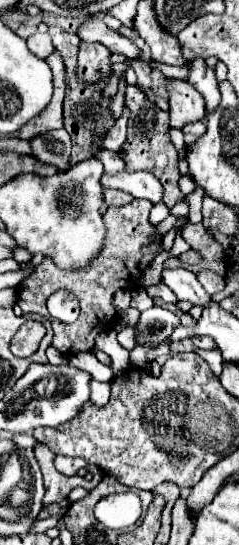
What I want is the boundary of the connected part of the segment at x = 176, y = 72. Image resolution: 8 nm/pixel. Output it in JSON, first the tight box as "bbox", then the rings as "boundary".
{"bbox":[149,61,189,79],"boundary":[[[152,61],[149,62],[151,67],[157,68],[162,72],[163,75],[169,78],[179,78],[179,79],[188,79],[189,72],[187,67],[178,67],[163,63],[154,63]]]}

